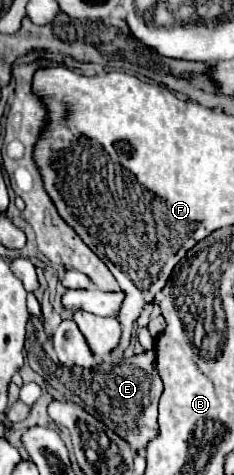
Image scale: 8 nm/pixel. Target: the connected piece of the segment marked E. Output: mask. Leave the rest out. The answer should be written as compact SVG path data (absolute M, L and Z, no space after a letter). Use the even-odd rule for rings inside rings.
M29 321L25 351L33 371L51 383L61 397L81 405L89 415L103 421L111 431L127 441L133 451L145 451L147 443L157 437L157 405L163 393L163 381L157 375L153 349L133 357L123 357L119 361L101 361L91 373L83 367L61 365L43 329L43 321Z

